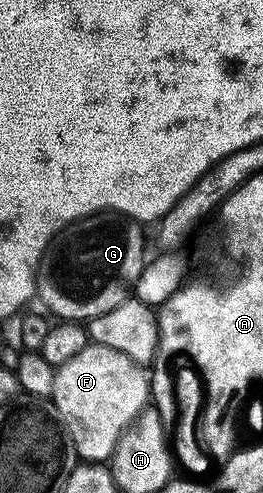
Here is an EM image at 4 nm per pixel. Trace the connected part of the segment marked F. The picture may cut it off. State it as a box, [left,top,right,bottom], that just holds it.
[50,343,148,462]

